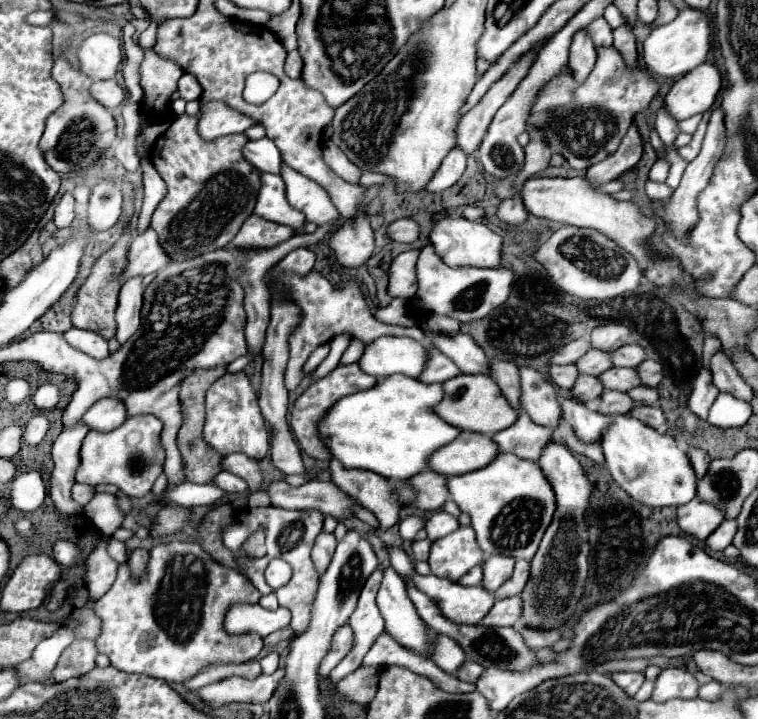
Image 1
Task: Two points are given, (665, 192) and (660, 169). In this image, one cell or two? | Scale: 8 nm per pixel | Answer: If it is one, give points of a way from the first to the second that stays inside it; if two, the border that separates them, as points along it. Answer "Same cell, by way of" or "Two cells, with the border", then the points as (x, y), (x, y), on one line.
Two cells, with the border (649, 178), (652, 181), (657, 181), (660, 183), (665, 182)

